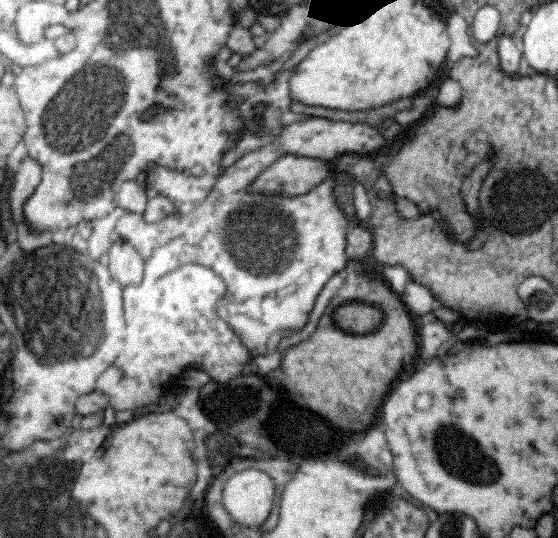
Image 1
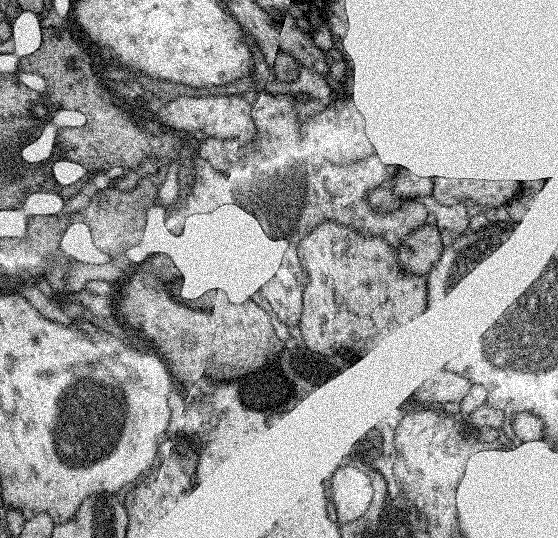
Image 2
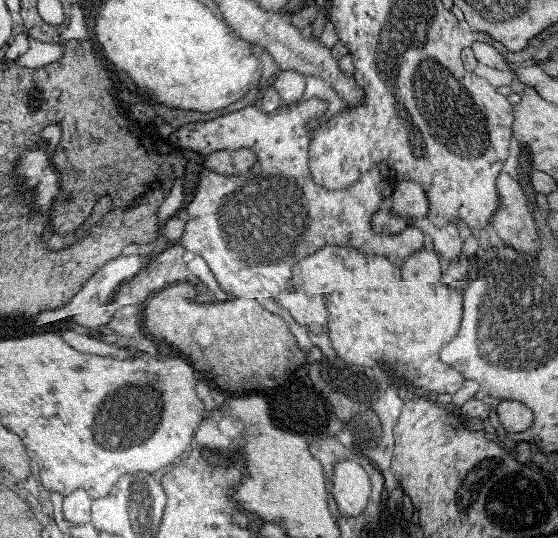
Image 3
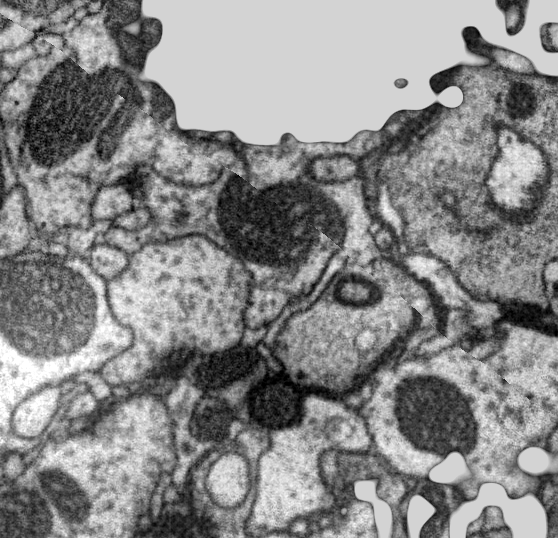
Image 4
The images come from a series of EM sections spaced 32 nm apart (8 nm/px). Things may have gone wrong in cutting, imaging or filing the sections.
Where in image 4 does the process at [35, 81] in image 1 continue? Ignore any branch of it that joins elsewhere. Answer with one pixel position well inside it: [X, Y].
[82, 117]

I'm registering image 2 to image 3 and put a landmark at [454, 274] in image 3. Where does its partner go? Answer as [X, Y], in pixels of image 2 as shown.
[458, 245]

